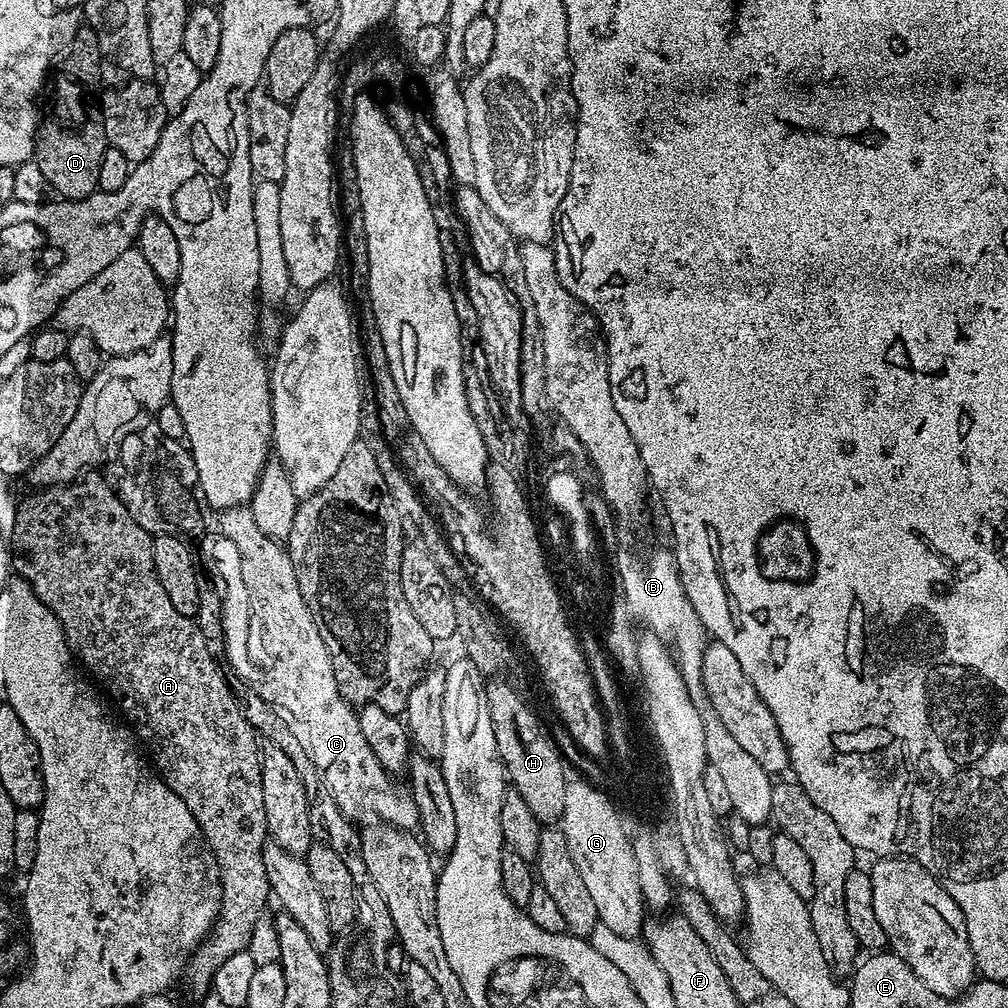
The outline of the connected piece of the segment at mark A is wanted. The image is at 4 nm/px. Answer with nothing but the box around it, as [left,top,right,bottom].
[10,474,270,994]

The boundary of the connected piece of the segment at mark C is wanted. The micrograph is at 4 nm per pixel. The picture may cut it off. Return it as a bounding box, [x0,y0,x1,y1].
[236,534,419,830]

